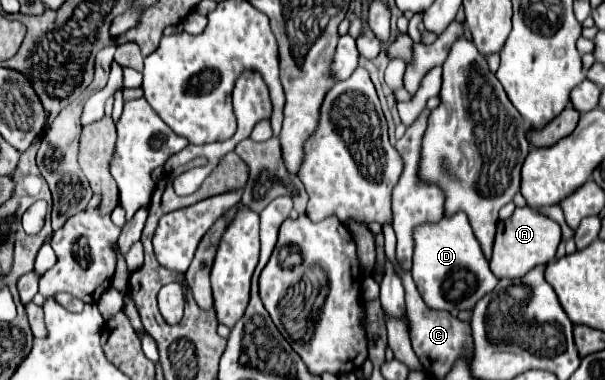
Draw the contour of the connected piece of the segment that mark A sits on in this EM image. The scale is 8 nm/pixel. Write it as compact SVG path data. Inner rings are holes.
M524 207L516 209L510 219L500 221L497 226L496 241L494 241L494 255L490 261L490 269L498 279L516 279L526 275L530 269L538 265L546 265L554 259L556 247L560 243L560 225L546 215Z

